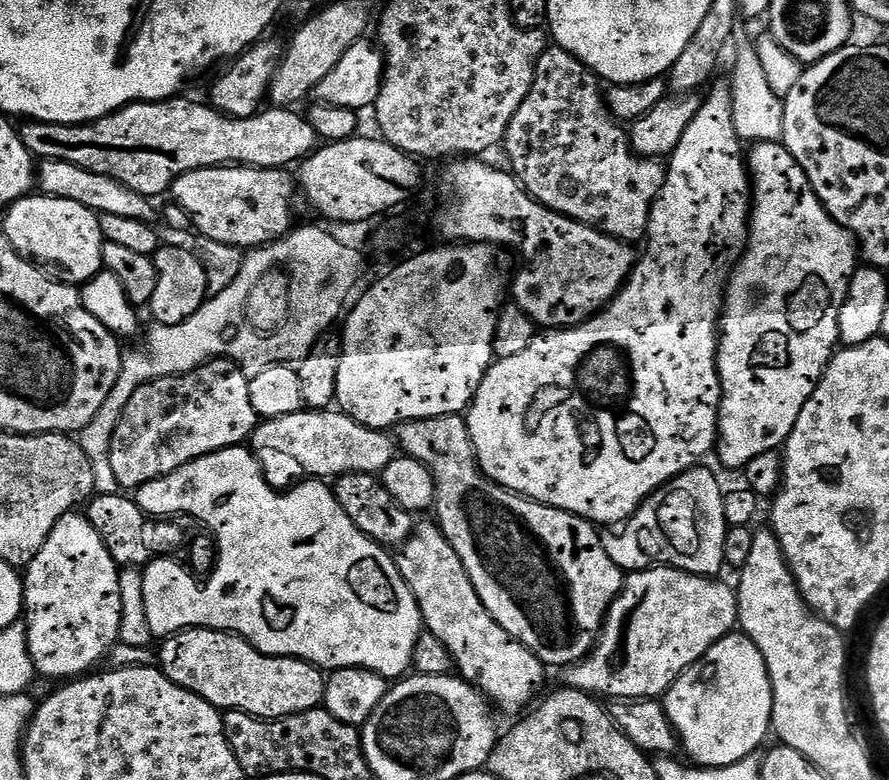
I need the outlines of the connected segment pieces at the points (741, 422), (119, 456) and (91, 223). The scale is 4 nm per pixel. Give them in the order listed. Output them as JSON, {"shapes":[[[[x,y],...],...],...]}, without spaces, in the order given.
{"shapes":[[[[762,141],[751,145],[752,153],[746,156],[746,167],[750,177],[750,219],[748,222],[748,238],[746,247],[739,253],[740,261],[732,272],[732,277],[727,277],[726,287],[722,292],[722,311],[718,317],[718,343],[716,345],[716,369],[720,375],[720,426],[718,429],[718,453],[720,460],[728,468],[747,469],[749,462],[767,452],[775,452],[783,445],[784,441],[794,430],[794,422],[798,422],[798,414],[802,406],[808,404],[810,394],[818,386],[822,375],[821,365],[816,365],[812,356],[803,356],[800,352],[828,352],[837,351],[840,331],[838,330],[838,314],[842,310],[842,302],[848,293],[848,284],[852,281],[852,273],[858,267],[858,248],[854,243],[852,233],[846,231],[833,220],[822,206],[822,202],[814,194],[802,166],[786,149],[783,143],[777,141]]],[[[217,358],[208,361],[208,363],[203,364],[200,368],[196,368],[192,372],[187,372],[181,376],[167,376],[161,380],[152,380],[149,384],[144,384],[140,387],[134,394],[134,398],[130,398],[130,402],[124,408],[122,422],[118,422],[118,430],[114,430],[114,438],[110,442],[110,467],[114,469],[114,478],[118,478],[121,489],[135,490],[141,488],[146,482],[154,482],[154,478],[162,478],[166,474],[170,474],[174,470],[186,466],[192,460],[208,456],[210,453],[217,452],[223,448],[234,448],[243,445],[251,437],[252,431],[254,431],[258,423],[256,411],[253,404],[250,403],[249,379],[249,373],[245,372],[233,360]]],[[[29,194],[15,200],[3,213],[2,220],[2,235],[8,239],[12,249],[25,260],[43,266],[62,284],[82,286],[104,268],[106,241],[100,229],[100,216],[78,202],[58,196]]]]}

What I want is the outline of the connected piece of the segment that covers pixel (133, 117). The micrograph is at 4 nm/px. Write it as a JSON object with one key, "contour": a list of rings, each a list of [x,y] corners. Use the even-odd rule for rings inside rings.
{"contour":[[[173,98],[167,102],[137,102],[126,108],[103,116],[87,124],[47,124],[41,120],[30,120],[19,125],[22,142],[33,157],[44,160],[70,162],[82,170],[109,176],[130,190],[149,198],[157,198],[169,191],[172,182],[182,174],[199,168],[221,166],[247,166],[250,168],[282,168],[295,165],[316,151],[318,137],[310,122],[292,108],[265,107],[250,118],[236,120],[225,116],[211,103],[195,104],[185,98]]]}

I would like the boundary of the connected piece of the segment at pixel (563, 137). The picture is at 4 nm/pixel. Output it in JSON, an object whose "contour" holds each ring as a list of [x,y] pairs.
{"contour":[[[550,46],[544,51],[538,58],[538,66],[534,74],[534,82],[530,86],[530,94],[526,94],[526,102],[522,102],[522,106],[518,106],[518,110],[508,127],[508,132],[504,135],[503,143],[508,144],[509,150],[512,151],[508,156],[509,162],[512,163],[510,171],[520,181],[524,191],[532,199],[548,207],[550,211],[569,216],[571,220],[576,220],[580,224],[585,224],[591,228],[597,228],[599,232],[605,232],[607,236],[612,236],[615,240],[625,242],[643,241],[648,230],[648,216],[652,212],[652,205],[656,197],[660,195],[660,191],[664,189],[666,168],[659,159],[641,158],[635,151],[630,150],[629,133],[625,129],[623,132],[620,129],[623,127],[609,114],[606,96],[602,88],[600,92],[600,87],[602,87],[602,84],[596,73],[590,71],[578,58],[571,56],[565,48]]]}

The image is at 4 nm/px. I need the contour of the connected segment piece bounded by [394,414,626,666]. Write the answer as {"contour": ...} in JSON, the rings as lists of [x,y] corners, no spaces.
{"contour":[[[463,415],[454,416],[435,416],[425,420],[407,420],[404,424],[397,424],[394,429],[394,439],[399,451],[409,460],[416,460],[420,464],[425,464],[428,472],[432,475],[432,480],[436,483],[436,499],[434,501],[435,519],[438,521],[444,537],[454,546],[454,554],[462,558],[462,566],[466,574],[470,574],[470,582],[474,582],[474,590],[478,590],[478,598],[482,598],[482,606],[506,630],[519,644],[525,644],[530,651],[537,656],[546,666],[552,664],[564,664],[571,666],[579,664],[585,656],[591,653],[596,646],[596,641],[600,639],[600,629],[604,626],[604,617],[608,615],[608,608],[620,596],[620,591],[624,588],[626,573],[624,569],[618,567],[606,554],[606,546],[602,546],[600,541],[601,533],[597,525],[590,520],[583,520],[581,516],[570,514],[566,510],[552,508],[548,504],[539,504],[536,500],[529,500],[527,496],[519,496],[516,492],[509,492],[507,488],[496,484],[485,476],[480,469],[479,462],[476,461],[476,451],[474,442],[470,438],[467,419]]]}

